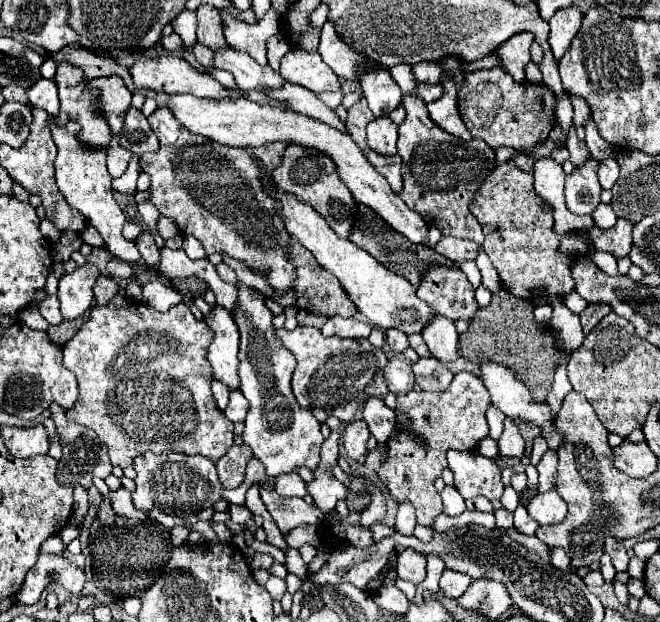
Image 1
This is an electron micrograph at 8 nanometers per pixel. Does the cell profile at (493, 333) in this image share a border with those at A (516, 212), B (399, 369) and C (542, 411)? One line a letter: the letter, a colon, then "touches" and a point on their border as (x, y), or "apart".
A: touches (515, 294)
B: apart
C: touches (515, 375)

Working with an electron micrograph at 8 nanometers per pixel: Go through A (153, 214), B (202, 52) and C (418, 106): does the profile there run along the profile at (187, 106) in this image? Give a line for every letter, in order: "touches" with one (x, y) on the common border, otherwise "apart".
A: apart
B: apart
C: touches (413, 208)

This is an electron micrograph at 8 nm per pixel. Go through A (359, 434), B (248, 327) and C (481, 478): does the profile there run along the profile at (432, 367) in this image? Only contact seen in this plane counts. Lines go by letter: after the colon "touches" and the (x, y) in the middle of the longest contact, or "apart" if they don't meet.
A: apart
B: apart
C: apart

